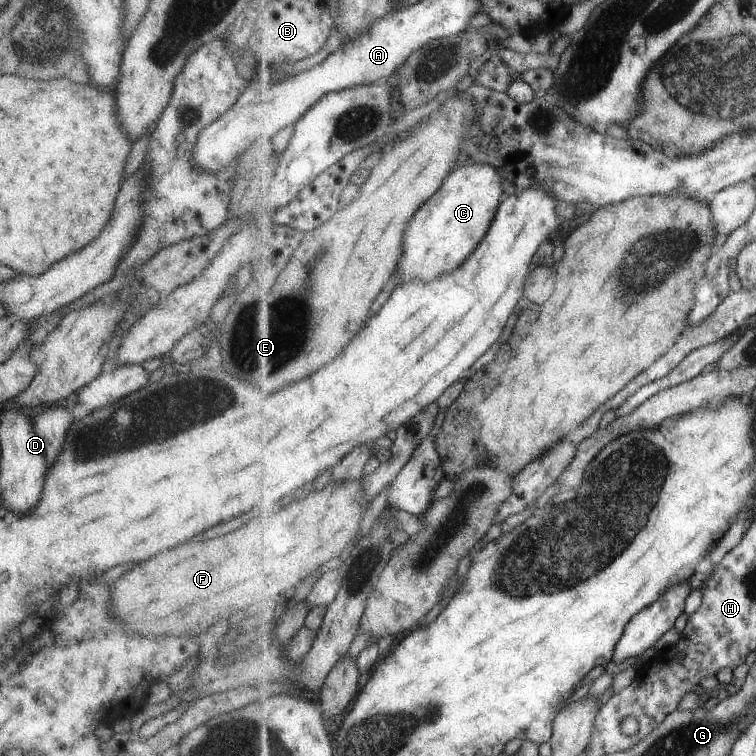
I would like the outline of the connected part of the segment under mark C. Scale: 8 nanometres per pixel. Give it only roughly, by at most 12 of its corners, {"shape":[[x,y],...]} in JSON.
{"shape":[[451,171],[407,226],[395,274],[437,280],[479,246],[505,188]]}

